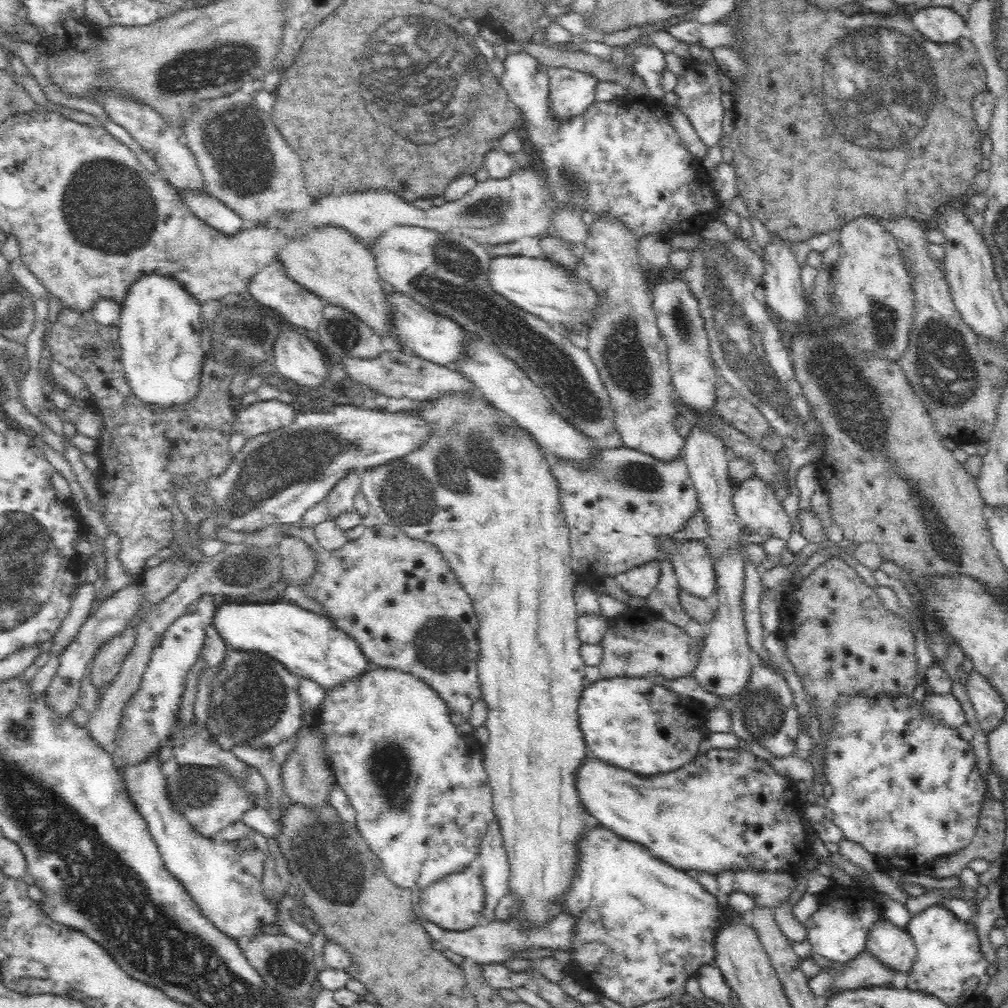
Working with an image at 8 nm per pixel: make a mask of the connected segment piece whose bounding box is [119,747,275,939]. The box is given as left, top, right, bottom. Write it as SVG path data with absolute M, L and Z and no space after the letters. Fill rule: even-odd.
M156 747L138 761L128 759L119 769L122 770L131 797L151 827L151 834L166 861L166 867L184 882L192 897L200 903L206 917L235 939L258 933L260 922L275 922L275 903L266 900L259 891L262 853L258 850L250 855L240 855L234 851L232 842L203 836L189 822L170 795L162 750Z

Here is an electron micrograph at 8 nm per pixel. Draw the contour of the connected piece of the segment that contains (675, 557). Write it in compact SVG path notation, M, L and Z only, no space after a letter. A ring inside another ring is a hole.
M656 533L653 542L660 558L671 564L680 589L703 599L714 594L714 558L707 543L698 538L676 539L668 533Z

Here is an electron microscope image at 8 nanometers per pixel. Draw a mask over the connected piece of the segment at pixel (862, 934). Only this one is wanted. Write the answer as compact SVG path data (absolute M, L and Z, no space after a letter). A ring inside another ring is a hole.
M836 890L834 898L827 898L828 904L819 910L805 924L807 940L812 944L813 953L830 962L846 963L867 949L868 934L872 925L881 918L873 907L873 900L845 901L844 892ZM860 904L860 907L857 907Z

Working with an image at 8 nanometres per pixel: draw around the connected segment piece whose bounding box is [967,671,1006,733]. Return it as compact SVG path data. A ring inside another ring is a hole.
M971 672L967 693L975 708L980 726L989 733L1006 720L1006 702L978 673Z

